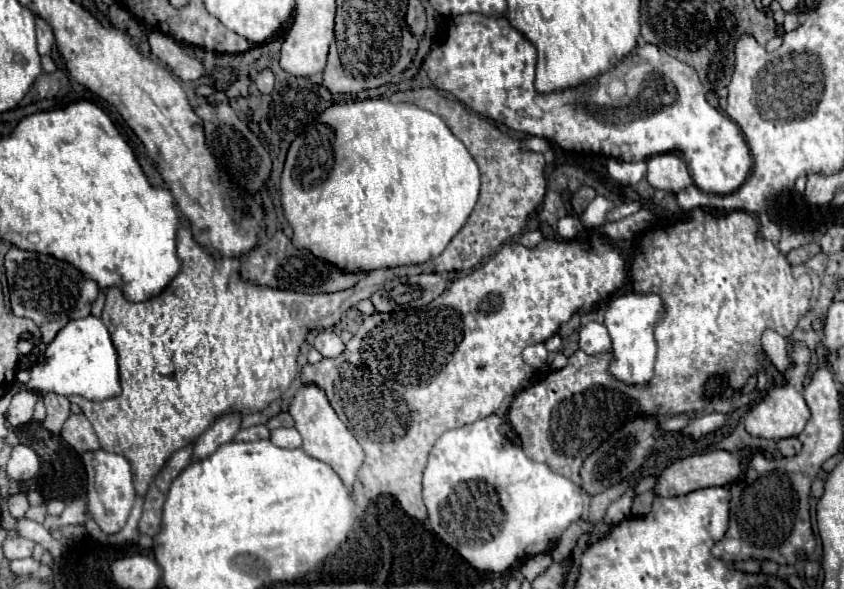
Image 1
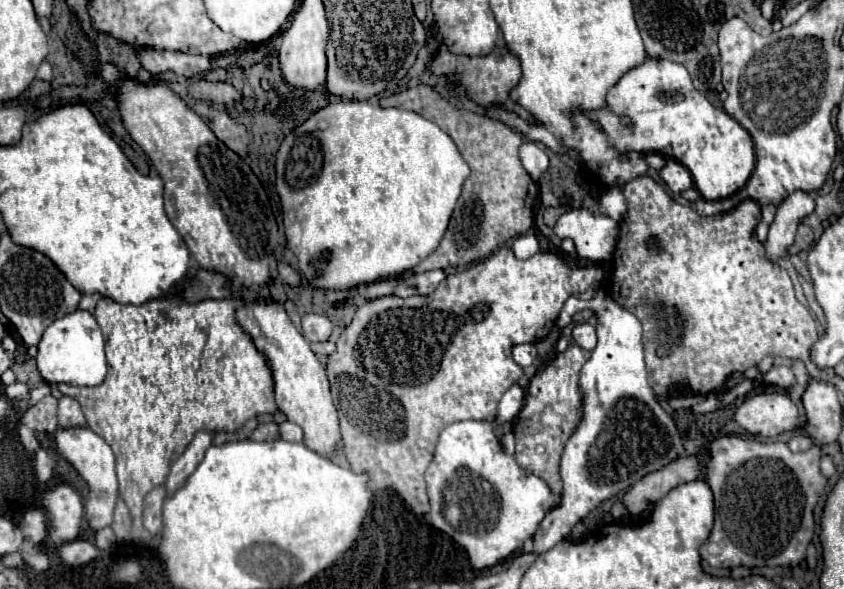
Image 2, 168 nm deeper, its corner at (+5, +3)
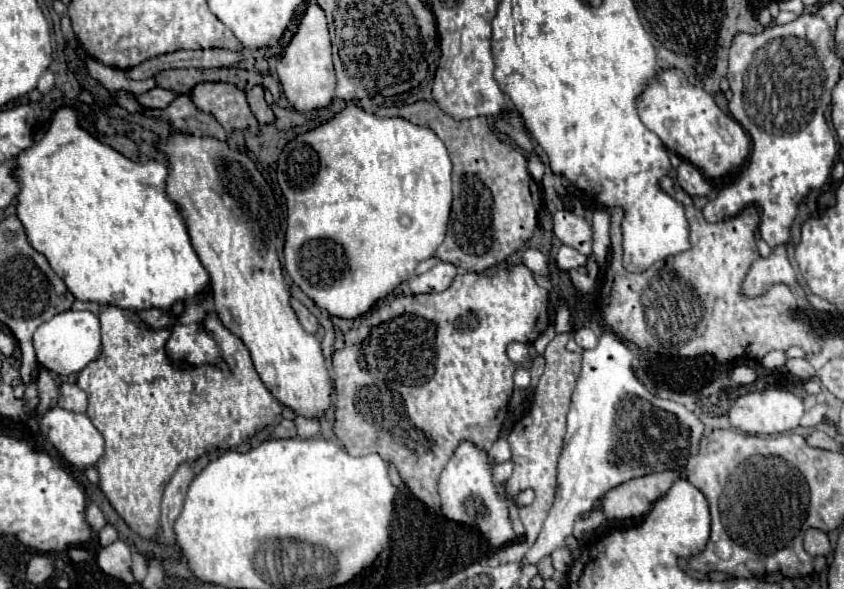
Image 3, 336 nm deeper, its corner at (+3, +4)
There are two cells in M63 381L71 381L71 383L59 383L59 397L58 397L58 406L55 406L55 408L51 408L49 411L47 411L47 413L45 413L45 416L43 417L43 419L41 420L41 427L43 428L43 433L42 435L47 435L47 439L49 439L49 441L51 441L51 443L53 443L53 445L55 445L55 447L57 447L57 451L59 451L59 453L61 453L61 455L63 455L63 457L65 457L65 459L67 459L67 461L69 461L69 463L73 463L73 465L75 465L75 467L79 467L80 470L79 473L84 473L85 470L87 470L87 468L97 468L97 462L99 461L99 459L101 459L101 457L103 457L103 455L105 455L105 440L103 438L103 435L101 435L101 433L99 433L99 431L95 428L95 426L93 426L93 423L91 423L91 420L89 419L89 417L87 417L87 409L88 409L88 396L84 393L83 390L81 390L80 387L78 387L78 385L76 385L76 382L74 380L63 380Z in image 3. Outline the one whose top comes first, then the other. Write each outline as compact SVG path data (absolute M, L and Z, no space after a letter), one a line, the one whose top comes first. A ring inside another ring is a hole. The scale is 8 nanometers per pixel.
M63 380L63 381L71 381L71 383L59 383L59 397L58 397L58 407L62 407L66 411L74 411L75 413L86 413L88 409L88 396L81 390L74 380Z
M62 407L51 408L41 420L42 435L57 447L57 451L75 467L79 473L84 473L87 468L97 468L97 462L105 455L105 440L103 435L93 426L86 413L66 411Z

